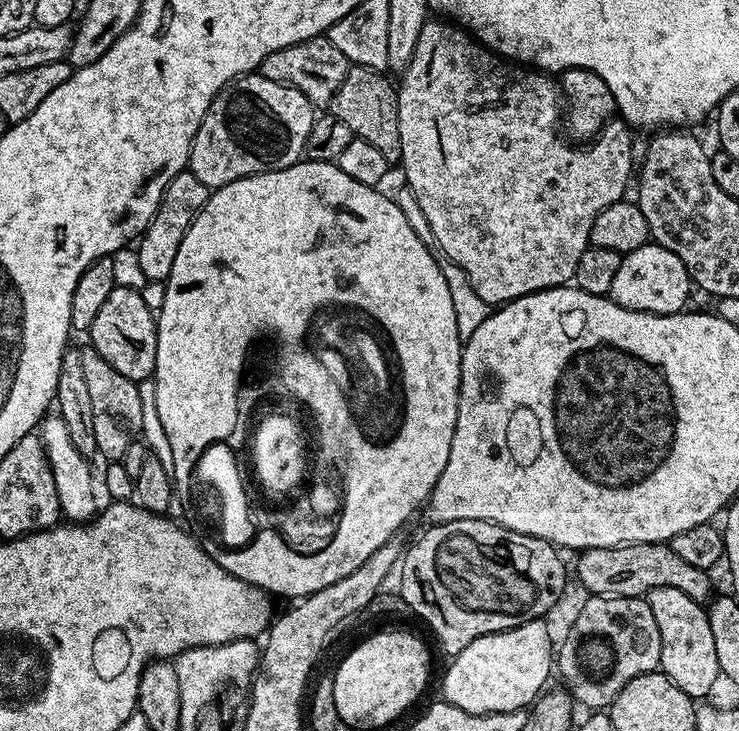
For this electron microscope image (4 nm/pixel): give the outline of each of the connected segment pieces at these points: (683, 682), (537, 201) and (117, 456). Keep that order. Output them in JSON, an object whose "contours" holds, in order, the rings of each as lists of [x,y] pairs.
{"contours":[[[[670,586],[655,588],[647,597],[650,610],[654,612],[654,622],[658,622],[660,635],[659,671],[665,672],[686,695],[693,698],[704,696],[716,680],[721,679],[718,666],[718,654],[714,654],[714,634],[710,630],[708,613],[694,598],[686,598],[682,590],[674,590]]],[[[440,18],[429,19],[418,34],[418,46],[414,46],[414,58],[399,77],[400,88],[395,93],[396,132],[400,135],[400,160],[404,163],[406,186],[414,190],[418,206],[426,213],[426,222],[434,229],[434,238],[438,238],[441,252],[445,252],[453,262],[462,266],[468,276],[470,286],[478,298],[485,300],[489,306],[503,306],[509,300],[517,300],[532,292],[545,292],[547,288],[567,285],[575,277],[578,258],[588,249],[590,226],[594,218],[606,206],[625,199],[628,179],[633,179],[634,165],[630,158],[630,146],[634,139],[633,129],[623,118],[612,118],[601,128],[595,138],[587,142],[569,142],[556,133],[556,123],[562,120],[562,100],[558,95],[558,84],[551,75],[539,70],[529,70],[517,66],[496,55],[490,48],[485,48],[479,40],[473,38],[465,29]]],[[[84,346],[80,348],[80,357],[82,358],[82,371],[86,377],[86,386],[90,393],[90,402],[94,409],[94,442],[96,443],[96,451],[102,457],[105,456],[105,461],[120,462],[123,461],[126,450],[130,445],[137,443],[140,436],[140,427],[142,426],[142,398],[140,397],[140,386],[137,381],[126,378],[126,374],[118,374],[118,370],[114,370],[114,366],[110,366],[110,362],[106,362],[106,358],[102,358],[102,354],[98,354],[91,346]]]]}

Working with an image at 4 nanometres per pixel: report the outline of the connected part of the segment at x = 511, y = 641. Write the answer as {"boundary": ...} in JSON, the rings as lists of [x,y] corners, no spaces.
{"boundary":[[[543,619],[531,620],[505,632],[474,638],[466,650],[451,657],[452,665],[444,672],[443,699],[470,714],[519,712],[531,706],[554,672],[554,640],[552,644],[544,623]]]}

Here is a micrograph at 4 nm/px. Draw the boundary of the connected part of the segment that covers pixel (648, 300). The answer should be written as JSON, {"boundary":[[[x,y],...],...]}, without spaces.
{"boundary":[[[649,242],[638,246],[638,250],[630,250],[620,257],[620,265],[614,277],[614,283],[610,285],[608,296],[618,306],[629,308],[635,312],[653,312],[659,316],[669,316],[672,312],[685,311],[688,295],[694,292],[694,285],[688,276],[686,266],[682,266],[682,258],[670,250],[666,250],[661,244]]]}

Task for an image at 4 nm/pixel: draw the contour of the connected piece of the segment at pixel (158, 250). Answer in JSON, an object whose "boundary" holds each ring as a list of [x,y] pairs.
{"boundary":[[[191,170],[179,172],[170,182],[170,186],[166,186],[154,218],[146,226],[146,230],[140,233],[138,243],[135,245],[138,266],[142,266],[142,274],[146,274],[149,282],[167,281],[170,270],[174,267],[178,246],[182,246],[182,238],[186,238],[186,230],[190,230],[202,206],[206,206],[209,195],[210,189],[206,186],[206,182],[194,178]]]}

